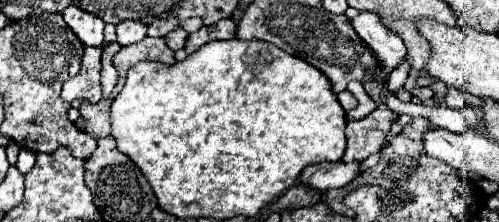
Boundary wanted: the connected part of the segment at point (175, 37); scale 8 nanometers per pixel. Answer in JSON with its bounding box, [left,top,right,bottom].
[163,28,187,52]

